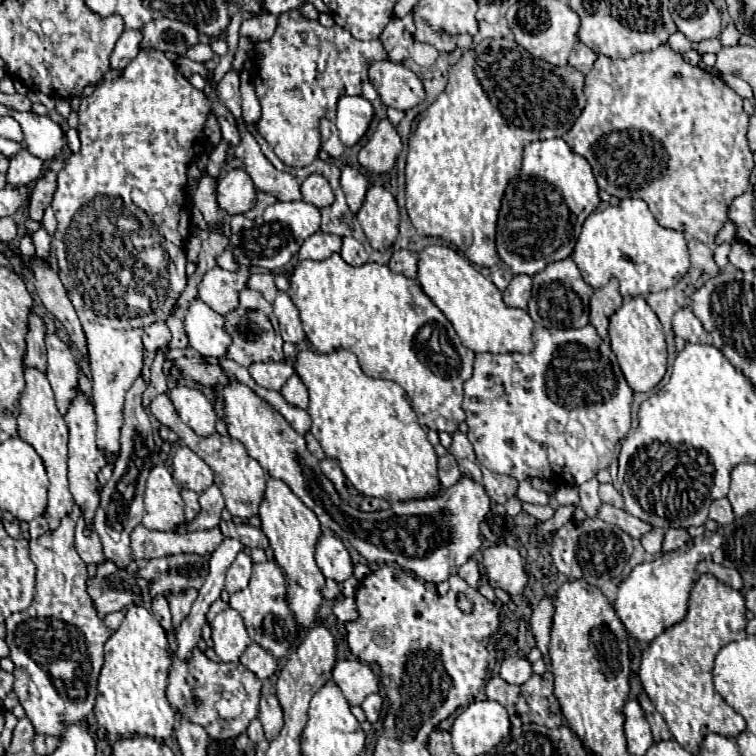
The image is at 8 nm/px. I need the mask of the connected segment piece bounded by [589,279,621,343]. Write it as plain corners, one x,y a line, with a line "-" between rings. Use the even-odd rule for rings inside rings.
611,279
605,287
595,289
591,303
589,303
589,323
597,329
601,339
607,343
607,327
609,327
609,317
621,307
621,293
619,293
619,283
617,279

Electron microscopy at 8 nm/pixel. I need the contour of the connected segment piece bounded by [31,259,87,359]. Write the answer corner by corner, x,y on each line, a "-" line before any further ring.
31,259
31,267
35,273
35,289
47,307
67,329
71,343
81,351
83,359
87,359
87,343
85,343
85,333
81,329
81,321
67,297
67,291
59,279
59,275
49,267
49,263
41,259

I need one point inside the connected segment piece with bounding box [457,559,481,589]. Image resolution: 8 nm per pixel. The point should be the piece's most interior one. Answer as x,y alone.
469,572

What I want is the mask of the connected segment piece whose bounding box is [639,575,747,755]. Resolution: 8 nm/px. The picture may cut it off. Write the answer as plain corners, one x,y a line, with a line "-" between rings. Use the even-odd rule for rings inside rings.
701,575
695,581
685,619
665,629
643,651
639,677
645,693
655,709
667,721
673,739
691,755
697,755
705,735
717,733
737,737
745,731
745,719
735,713
713,687
713,661
725,643
745,639
745,599
739,591
717,581
711,575

